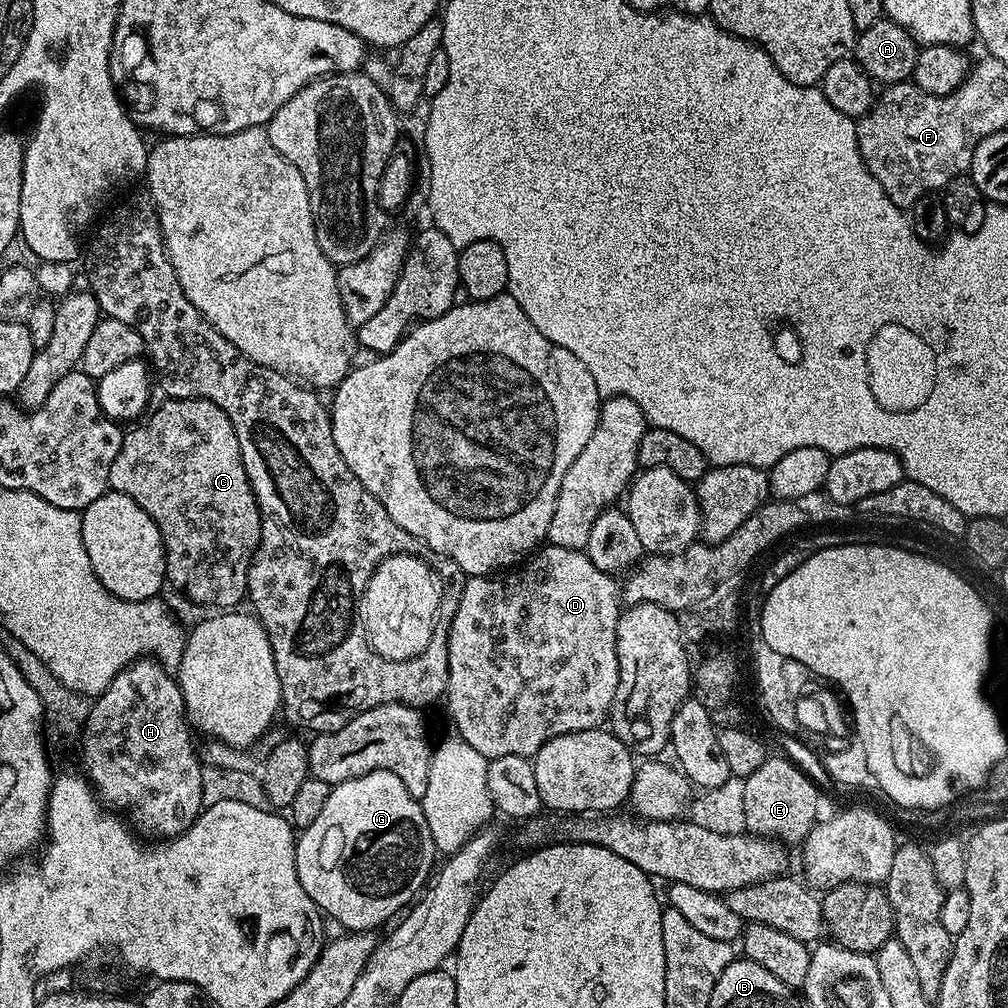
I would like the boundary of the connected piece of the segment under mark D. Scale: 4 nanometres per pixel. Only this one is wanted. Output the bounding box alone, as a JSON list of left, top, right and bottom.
[448,546,622,760]

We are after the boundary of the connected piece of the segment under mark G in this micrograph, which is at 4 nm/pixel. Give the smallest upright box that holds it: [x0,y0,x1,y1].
[296,770,437,932]

